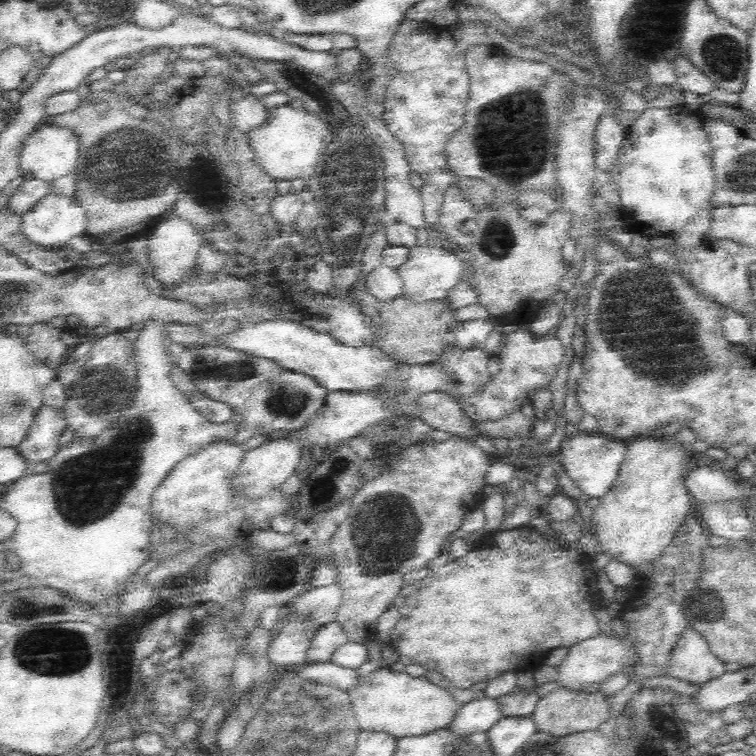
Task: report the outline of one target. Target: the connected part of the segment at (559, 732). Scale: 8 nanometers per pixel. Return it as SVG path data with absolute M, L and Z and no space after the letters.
M562 686L556 688L554 692L542 696L532 714L532 720L534 720L538 732L548 732L550 736L558 736L558 738L564 738L574 732L598 730L598 726L602 722L606 722L608 718L610 718L608 696L600 694L600 690L594 694L588 694L588 692L572 692Z

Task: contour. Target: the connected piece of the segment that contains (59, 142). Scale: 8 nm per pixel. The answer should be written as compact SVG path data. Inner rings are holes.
M44 126L44 128L36 128L22 146L20 152L20 170L24 178L32 178L32 180L58 180L62 176L74 174L76 164L78 164L78 156L80 156L80 142L78 136L68 130L68 128L56 128L56 126Z

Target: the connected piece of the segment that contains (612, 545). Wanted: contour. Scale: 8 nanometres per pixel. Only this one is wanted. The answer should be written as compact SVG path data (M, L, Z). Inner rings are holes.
M640 438L628 446L616 482L608 488L606 496L602 496L602 504L594 508L592 526L586 528L602 548L602 554L610 560L630 564L632 568L638 568L644 562L654 564L664 556L686 516L694 514L696 508L684 486L688 476L684 470L690 470L686 464L690 458L684 454L690 452L668 438Z

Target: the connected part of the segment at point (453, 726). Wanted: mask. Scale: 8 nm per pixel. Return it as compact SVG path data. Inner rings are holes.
M482 698L482 700L472 700L468 704L462 704L456 710L456 716L448 724L448 728L454 732L454 736L472 736L478 732L488 732L492 724L496 724L500 718L500 706L498 700L492 698Z

